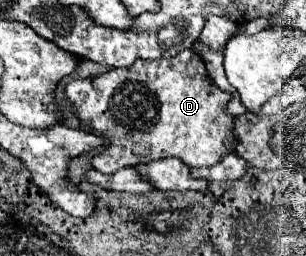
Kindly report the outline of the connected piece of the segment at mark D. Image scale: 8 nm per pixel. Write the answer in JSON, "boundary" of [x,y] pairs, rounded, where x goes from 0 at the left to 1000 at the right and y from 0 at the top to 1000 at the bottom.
{"boundary":[[[621,191],[588,199],[562,230],[444,238],[431,262],[359,270],[353,285],[320,301],[229,316],[216,332],[216,395],[242,418],[242,441],[268,488],[327,520],[353,551],[333,598],[294,621],[301,660],[327,676],[373,676],[399,652],[477,645],[490,629],[549,621],[549,613],[575,613],[614,652],[673,652],[719,629],[732,598],[758,598],[758,582],[739,582],[732,566],[758,473],[758,457],[732,441],[752,371],[712,348],[680,293],[667,309],[667,246]]]}

